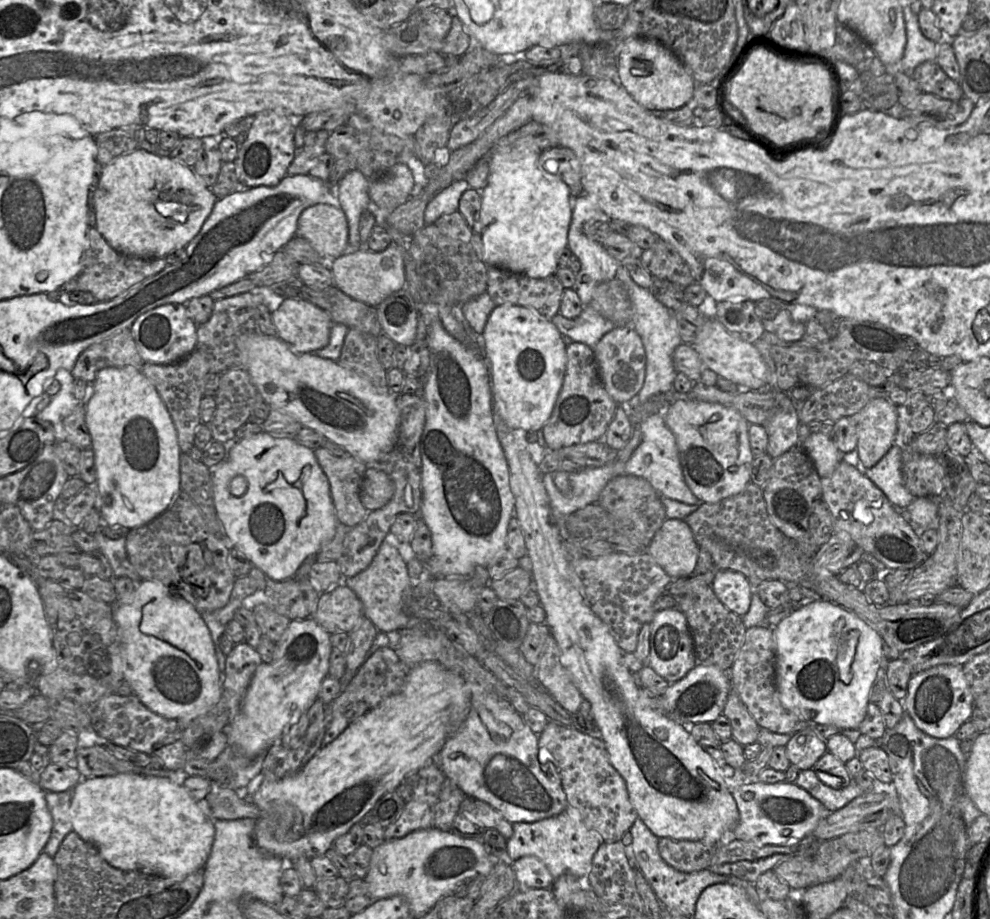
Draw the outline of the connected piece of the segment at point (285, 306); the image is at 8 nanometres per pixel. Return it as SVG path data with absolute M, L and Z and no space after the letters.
M303 298L282 299L280 306L271 311L276 336L298 353L315 353L327 346L333 321L330 314Z

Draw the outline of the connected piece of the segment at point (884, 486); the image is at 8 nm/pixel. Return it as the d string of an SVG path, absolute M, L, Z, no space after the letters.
M893 445L873 467L862 471L898 510L905 510L916 499L905 487L902 449L897 445Z

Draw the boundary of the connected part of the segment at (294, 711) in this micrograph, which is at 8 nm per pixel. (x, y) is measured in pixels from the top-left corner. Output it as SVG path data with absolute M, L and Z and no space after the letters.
M314 618L292 620L278 642L270 663L261 662L250 682L240 711L225 727L230 745L238 748L247 757L263 754L272 744L280 739L284 728L296 722L307 711L310 704L318 697L322 681L329 675L330 655L333 646L331 635Z

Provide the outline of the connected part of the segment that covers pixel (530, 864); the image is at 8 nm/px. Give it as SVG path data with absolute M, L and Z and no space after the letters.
M535 856L522 857L512 864L521 889L551 888L554 878L546 865Z

